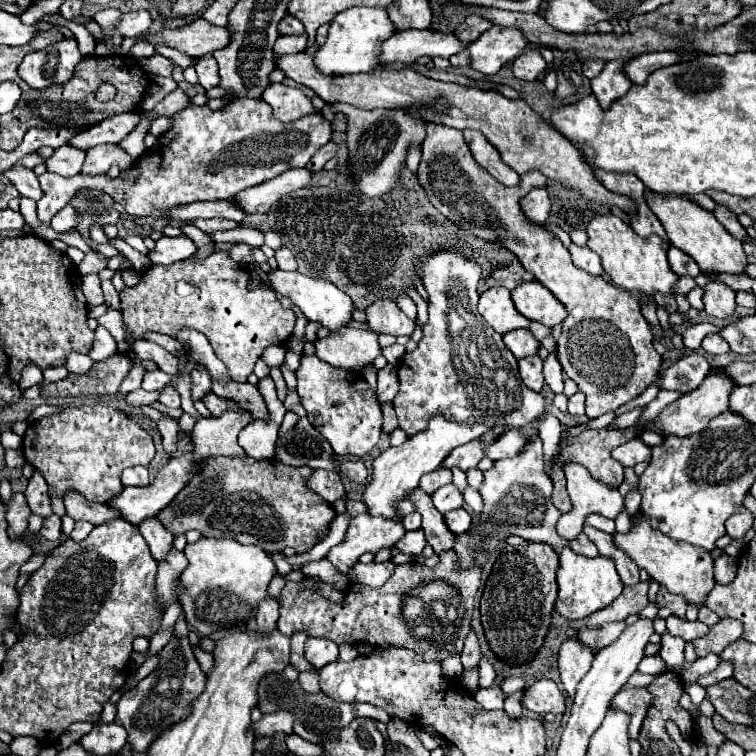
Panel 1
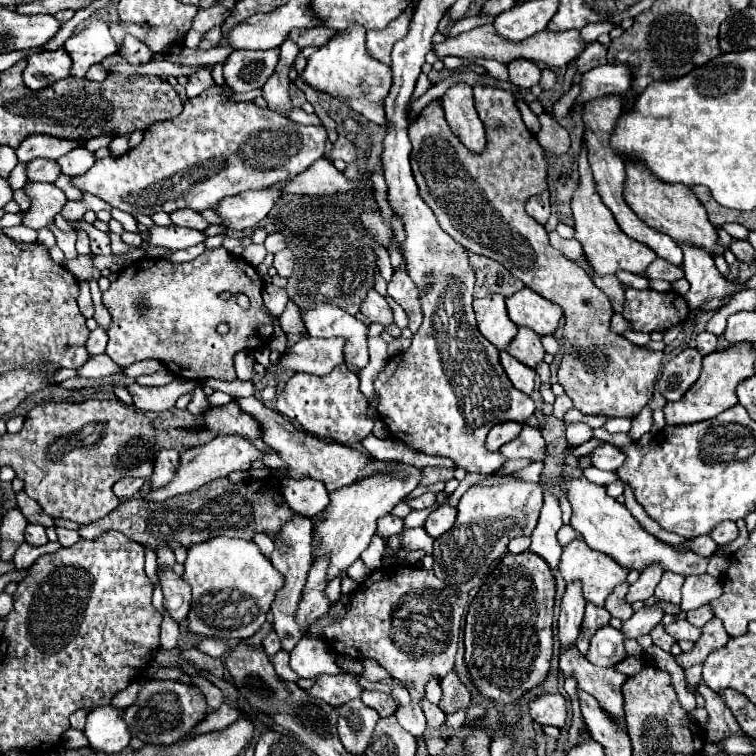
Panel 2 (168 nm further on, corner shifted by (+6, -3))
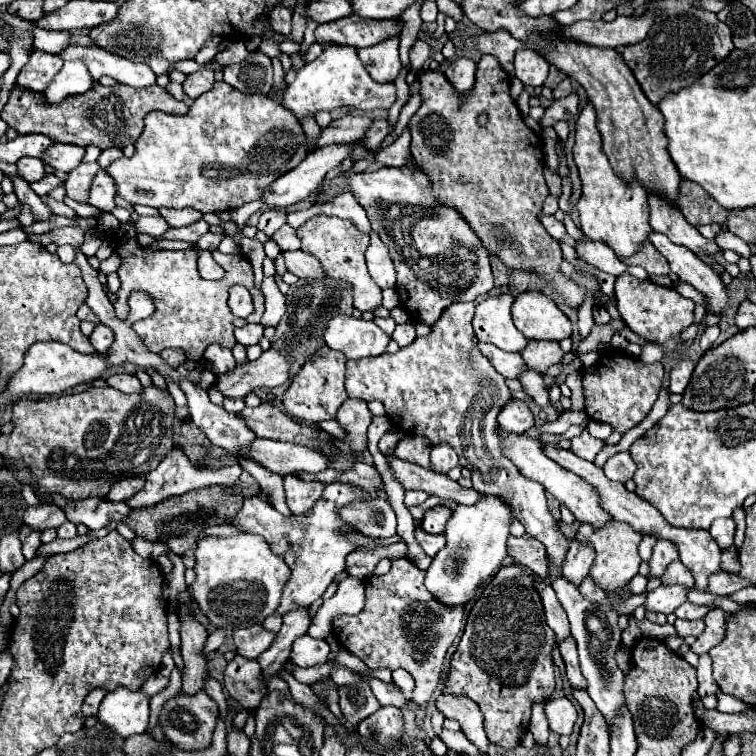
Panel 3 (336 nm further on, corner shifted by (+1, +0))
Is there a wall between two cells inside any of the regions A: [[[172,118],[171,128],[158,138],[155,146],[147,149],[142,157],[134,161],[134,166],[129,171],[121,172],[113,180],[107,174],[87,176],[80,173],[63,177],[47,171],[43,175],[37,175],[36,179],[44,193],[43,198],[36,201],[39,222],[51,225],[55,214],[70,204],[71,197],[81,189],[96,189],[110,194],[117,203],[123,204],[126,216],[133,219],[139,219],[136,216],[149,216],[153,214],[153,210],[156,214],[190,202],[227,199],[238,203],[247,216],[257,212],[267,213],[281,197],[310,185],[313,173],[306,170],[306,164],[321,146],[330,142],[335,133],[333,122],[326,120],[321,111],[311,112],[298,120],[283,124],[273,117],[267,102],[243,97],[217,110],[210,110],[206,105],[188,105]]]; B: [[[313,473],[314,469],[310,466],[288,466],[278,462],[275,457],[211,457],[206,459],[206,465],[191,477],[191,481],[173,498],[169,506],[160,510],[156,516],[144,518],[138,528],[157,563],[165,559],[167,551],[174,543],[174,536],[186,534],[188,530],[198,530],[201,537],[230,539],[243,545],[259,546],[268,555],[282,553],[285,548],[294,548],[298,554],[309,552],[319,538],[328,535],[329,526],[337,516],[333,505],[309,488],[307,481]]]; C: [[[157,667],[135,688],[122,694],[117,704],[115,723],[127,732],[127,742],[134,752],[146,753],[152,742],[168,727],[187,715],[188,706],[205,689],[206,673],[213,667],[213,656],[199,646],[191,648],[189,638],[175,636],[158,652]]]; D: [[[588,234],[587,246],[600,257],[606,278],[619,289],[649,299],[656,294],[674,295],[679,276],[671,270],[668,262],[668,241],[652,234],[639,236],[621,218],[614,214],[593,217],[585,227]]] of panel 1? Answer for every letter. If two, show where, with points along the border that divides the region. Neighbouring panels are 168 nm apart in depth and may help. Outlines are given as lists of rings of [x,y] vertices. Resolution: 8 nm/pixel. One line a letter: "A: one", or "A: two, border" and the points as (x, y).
A: two, border (305, 167), (287, 169), (269, 180), (241, 189), (229, 198)
B: two, border (156, 516), (165, 526), (174, 535)
C: two, border (192, 648), (194, 658), (205, 673)
D: one

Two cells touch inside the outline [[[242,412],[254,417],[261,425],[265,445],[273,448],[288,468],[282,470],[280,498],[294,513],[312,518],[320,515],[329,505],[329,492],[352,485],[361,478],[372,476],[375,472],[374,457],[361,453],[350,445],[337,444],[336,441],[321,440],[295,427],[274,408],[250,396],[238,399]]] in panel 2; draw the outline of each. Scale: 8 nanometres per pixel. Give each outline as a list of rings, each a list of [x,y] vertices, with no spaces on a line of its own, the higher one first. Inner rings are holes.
[[[250,396],[238,399],[238,405],[242,412],[254,417],[254,420],[261,425],[262,439],[265,445],[273,448],[288,468],[282,470],[284,477],[295,479],[312,477],[325,485],[325,490],[333,492],[341,487],[352,485],[361,478],[372,476],[375,472],[374,457],[361,453],[350,445],[337,444],[336,441],[321,440],[319,437],[309,435],[302,429],[295,427],[294,422],[288,421],[274,408]]]
[[[284,477],[280,480],[280,498],[294,513],[312,518],[329,505],[329,492],[312,477]]]

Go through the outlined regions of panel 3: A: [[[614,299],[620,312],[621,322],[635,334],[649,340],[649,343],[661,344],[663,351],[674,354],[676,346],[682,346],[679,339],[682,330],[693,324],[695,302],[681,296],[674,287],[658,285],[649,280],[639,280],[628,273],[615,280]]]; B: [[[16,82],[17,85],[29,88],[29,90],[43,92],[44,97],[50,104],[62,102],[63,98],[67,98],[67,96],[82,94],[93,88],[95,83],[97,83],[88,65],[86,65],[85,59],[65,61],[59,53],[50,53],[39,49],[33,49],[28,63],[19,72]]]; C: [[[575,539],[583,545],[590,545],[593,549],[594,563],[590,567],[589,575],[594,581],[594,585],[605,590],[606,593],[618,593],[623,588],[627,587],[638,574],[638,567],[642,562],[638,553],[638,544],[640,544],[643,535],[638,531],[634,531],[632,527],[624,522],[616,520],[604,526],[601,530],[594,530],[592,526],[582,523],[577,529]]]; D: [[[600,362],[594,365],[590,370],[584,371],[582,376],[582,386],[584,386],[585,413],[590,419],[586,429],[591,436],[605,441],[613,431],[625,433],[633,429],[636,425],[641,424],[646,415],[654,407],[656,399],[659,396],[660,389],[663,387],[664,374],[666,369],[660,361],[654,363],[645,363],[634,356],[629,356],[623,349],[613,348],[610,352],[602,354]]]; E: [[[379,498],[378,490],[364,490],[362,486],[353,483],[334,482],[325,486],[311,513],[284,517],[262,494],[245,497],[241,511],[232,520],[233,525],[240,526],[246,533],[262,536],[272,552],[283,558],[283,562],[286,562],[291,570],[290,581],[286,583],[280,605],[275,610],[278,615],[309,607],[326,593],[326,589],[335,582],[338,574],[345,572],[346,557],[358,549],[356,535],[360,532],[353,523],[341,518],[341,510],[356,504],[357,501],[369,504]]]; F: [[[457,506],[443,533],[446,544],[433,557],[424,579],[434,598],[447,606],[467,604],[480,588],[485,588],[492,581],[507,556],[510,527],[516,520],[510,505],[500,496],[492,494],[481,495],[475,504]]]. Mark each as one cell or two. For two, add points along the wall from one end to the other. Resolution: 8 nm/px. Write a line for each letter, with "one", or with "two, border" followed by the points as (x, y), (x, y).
A: one
B: two, border (65, 61), (53, 77), (44, 92)
C: one
D: two, border (590, 419), (607, 422), (613, 430)
E: one
F: one

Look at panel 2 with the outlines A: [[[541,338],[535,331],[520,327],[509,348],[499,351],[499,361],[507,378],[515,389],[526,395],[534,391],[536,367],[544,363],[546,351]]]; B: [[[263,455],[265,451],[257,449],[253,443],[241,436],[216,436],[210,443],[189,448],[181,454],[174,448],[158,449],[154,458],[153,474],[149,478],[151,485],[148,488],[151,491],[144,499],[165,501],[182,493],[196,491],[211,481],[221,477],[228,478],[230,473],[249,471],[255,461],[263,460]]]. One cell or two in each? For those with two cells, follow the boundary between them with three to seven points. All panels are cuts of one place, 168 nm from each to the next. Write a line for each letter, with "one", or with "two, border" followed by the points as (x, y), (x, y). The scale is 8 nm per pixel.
A: two, border (506, 349), (513, 357), (535, 370)
B: two, border (180, 454), (179, 463), (172, 478), (165, 486), (150, 492)

